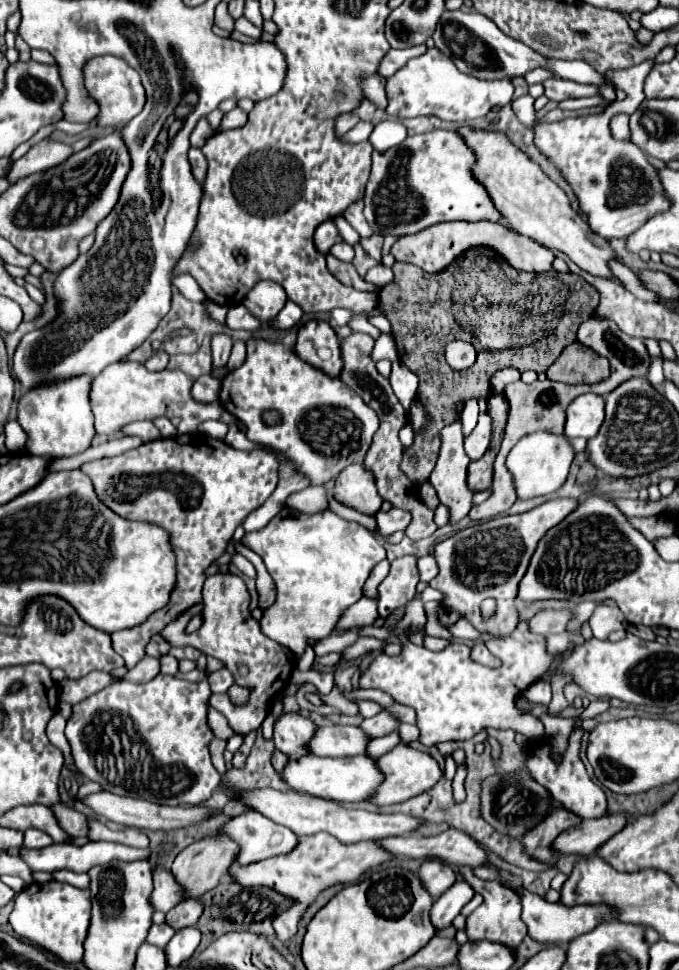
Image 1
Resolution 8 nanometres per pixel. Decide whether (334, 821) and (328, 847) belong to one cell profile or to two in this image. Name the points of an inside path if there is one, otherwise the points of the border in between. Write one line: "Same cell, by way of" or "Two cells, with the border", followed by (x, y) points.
Two cells, with the border (299, 837), (308, 837), (312, 834), (325, 832), (337, 838), (342, 844), (357, 844), (358, 842), (370, 840), (380, 841)

